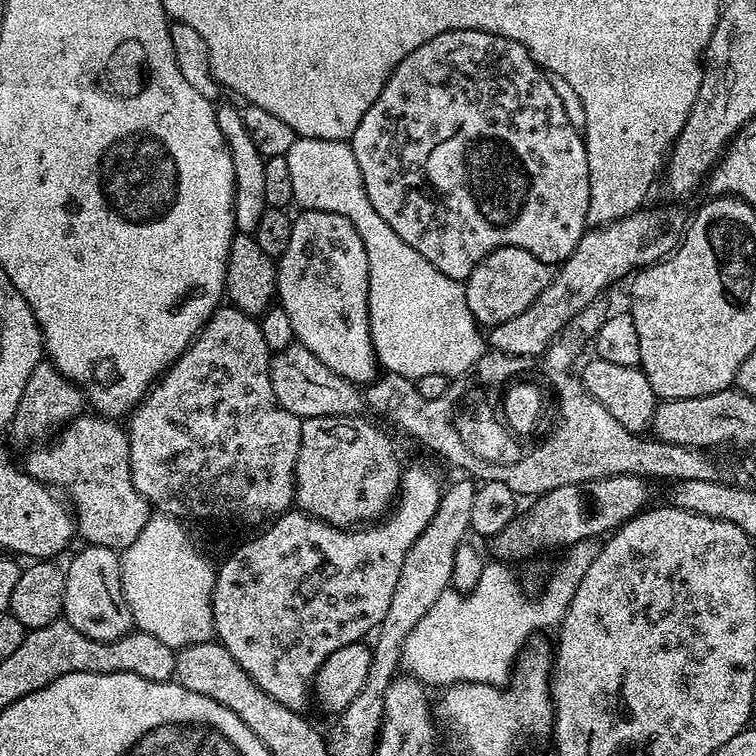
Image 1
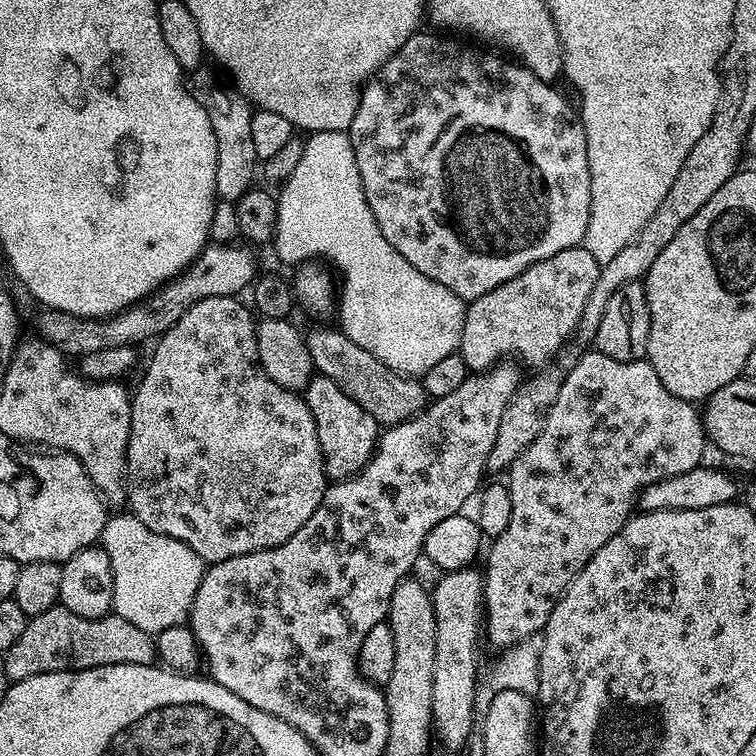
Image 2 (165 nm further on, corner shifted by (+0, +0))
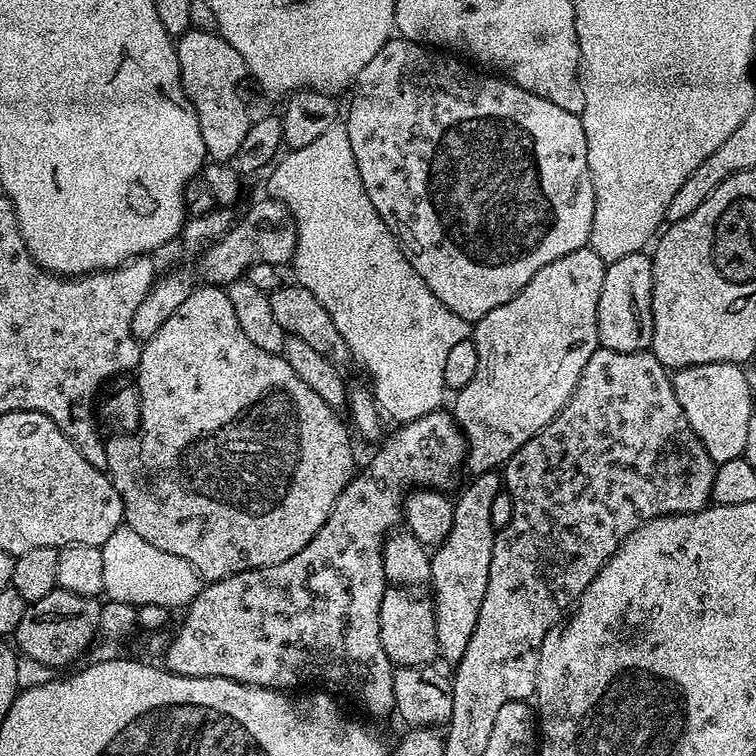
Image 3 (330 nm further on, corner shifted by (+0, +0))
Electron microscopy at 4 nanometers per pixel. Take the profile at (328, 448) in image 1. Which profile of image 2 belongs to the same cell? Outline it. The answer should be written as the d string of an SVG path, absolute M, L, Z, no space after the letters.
M316 374L302 392L306 406L310 406L310 414L314 414L314 426L318 426L318 442L324 455L324 471L333 481L355 476L367 466L368 460L376 453L378 425L376 419L350 394L346 394L330 378Z

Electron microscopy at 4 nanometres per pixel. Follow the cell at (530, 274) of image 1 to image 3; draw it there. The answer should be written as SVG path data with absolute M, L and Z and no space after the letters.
M591 246L574 250L562 258L556 258L554 262L550 262L550 266L542 266L542 270L538 270L538 274L534 274L534 278L530 278L530 282L526 282L526 286L522 286L522 290L518 290L514 294L514 298L510 298L510 302L502 302L502 306L494 306L494 310L490 310L490 314L475 321L470 332L470 339L478 350L478 370L474 370L474 378L470 378L469 384L455 393L456 401L450 405L456 425L462 430L464 441L468 443L466 468L467 471L470 470L469 473L479 474L499 469L519 448L526 446L526 442L530 442L530 438L534 438L534 434L541 432L564 409L566 402L574 394L574 390L578 386L578 378L582 374L582 370L586 370L586 362L590 362L590 354L594 354L596 349L600 347L598 294L602 294L602 278L605 267L605 260L598 258L598 254Z

